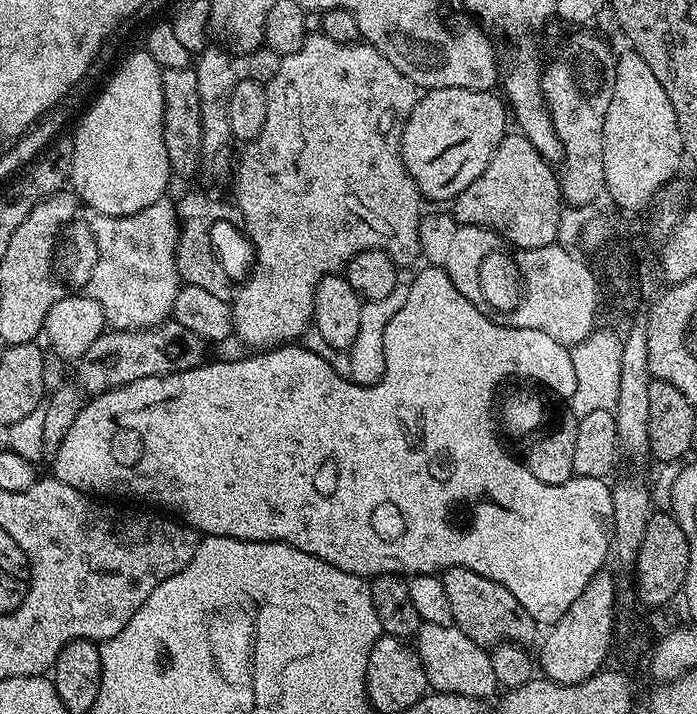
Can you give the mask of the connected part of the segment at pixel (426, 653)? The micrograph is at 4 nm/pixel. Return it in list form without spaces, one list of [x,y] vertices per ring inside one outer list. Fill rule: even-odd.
[[[421,623],[420,631],[414,637],[414,647],[426,670],[429,689],[446,694],[466,694],[481,698],[497,695],[498,685],[494,678],[494,666],[490,666],[485,645],[466,638],[466,634],[462,634],[460,628]]]

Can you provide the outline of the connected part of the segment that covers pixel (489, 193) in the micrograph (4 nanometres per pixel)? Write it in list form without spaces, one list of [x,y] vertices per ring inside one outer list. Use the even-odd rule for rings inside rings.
[[[508,134],[498,150],[494,150],[494,158],[490,158],[486,170],[456,196],[450,212],[458,223],[490,228],[507,243],[509,240],[516,250],[523,250],[557,243],[560,208],[562,197],[557,169],[530,146],[526,137]]]

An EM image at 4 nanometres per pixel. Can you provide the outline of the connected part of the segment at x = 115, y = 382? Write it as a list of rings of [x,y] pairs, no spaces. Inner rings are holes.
[[[173,320],[164,321],[155,328],[106,330],[77,360],[75,379],[83,393],[100,395],[140,378],[165,376],[197,368],[205,363],[204,348],[205,341],[198,334]]]

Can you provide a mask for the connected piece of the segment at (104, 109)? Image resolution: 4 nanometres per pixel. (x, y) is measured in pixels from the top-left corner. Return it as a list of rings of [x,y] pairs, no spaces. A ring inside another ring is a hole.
[[[143,50],[132,52],[116,68],[100,97],[80,120],[72,141],[71,187],[92,212],[129,216],[165,199],[172,167],[164,141],[162,69]]]

